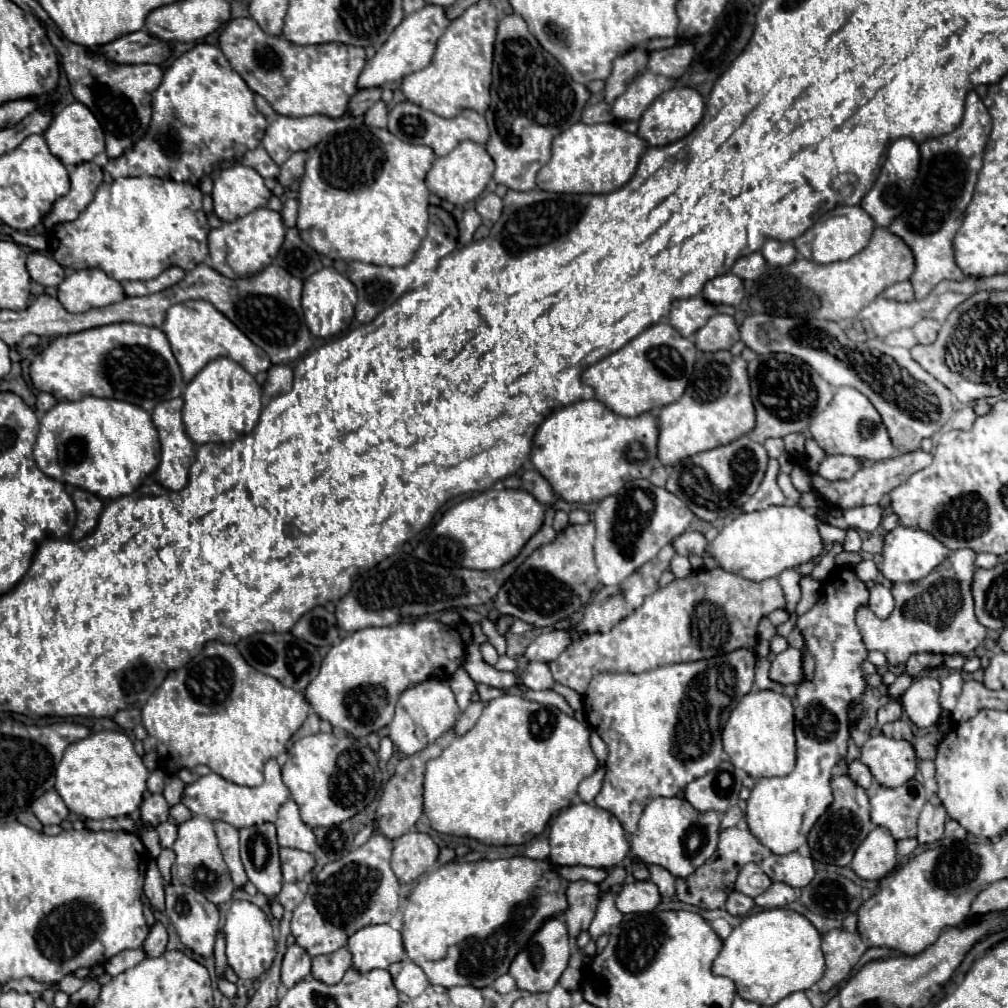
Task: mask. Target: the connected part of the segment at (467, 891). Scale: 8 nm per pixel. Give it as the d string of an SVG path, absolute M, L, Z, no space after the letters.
M512 857L494 861L482 859L474 863L446 863L436 871L420 877L408 897L402 927L402 961L414 961L418 967L422 967L432 985L440 985L446 989L454 985L488 987L494 983L496 977L508 971L516 953L528 943L530 935L546 919L566 911L566 885L568 881L564 881L558 873L552 871L550 861Z

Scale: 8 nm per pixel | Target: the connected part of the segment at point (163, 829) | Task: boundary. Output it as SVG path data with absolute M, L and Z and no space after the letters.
M168 821L160 823L156 827L156 833L160 837L160 847L162 849L170 849L174 845L174 841L176 841L176 825L174 823L168 823Z

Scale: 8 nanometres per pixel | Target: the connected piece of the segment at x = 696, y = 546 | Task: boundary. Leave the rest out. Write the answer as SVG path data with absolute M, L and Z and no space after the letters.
M686 531L686 533L682 533L680 537L676 537L676 539L672 541L672 545L674 545L674 551L676 551L678 555L690 555L690 553L702 555L702 553L706 551L708 541L706 541L704 535L698 533L698 531Z

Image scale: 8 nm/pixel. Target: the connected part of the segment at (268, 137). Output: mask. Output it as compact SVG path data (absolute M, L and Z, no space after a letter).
M346 113L338 119L326 115L312 117L276 117L262 139L268 155L282 165L292 153L308 151L324 141L328 135L348 128L352 117Z

